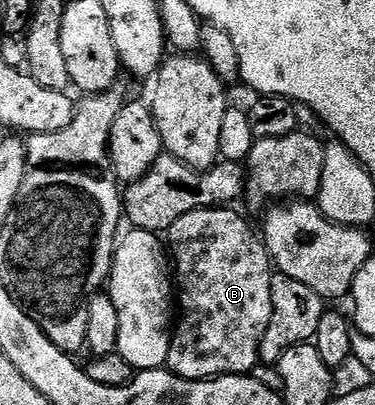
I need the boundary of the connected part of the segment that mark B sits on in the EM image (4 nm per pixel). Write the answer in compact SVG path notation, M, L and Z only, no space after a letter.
M228 206L194 210L190 214L182 214L182 218L178 218L178 222L174 222L174 226L170 226L166 233L166 244L170 249L171 263L174 265L174 284L178 289L178 319L174 324L166 367L175 376L181 376L187 380L215 380L217 376L247 376L253 371L252 367L255 364L261 363L260 343L266 334L266 326L270 326L270 318L272 317L274 265L272 257L268 255L268 250L264 247L263 239L258 235L257 229L255 232L238 213L232 211L236 210Z

